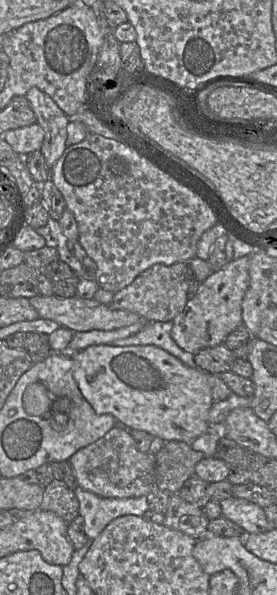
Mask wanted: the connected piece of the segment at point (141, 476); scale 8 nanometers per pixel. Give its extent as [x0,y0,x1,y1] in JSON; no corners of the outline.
[69,427,157,498]

